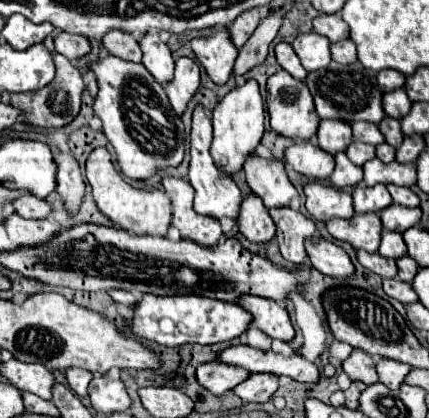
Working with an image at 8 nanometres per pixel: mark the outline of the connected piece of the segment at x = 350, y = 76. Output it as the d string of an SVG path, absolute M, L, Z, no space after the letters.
M331 62L327 68L323 70L315 70L309 72L305 78L305 84L315 100L315 112L319 114L321 120L343 120L343 122L373 122L379 124L379 120L383 120L385 112L383 112L383 92L377 86L375 80L375 72L363 68L363 64L353 62L353 64L339 64L339 62Z

